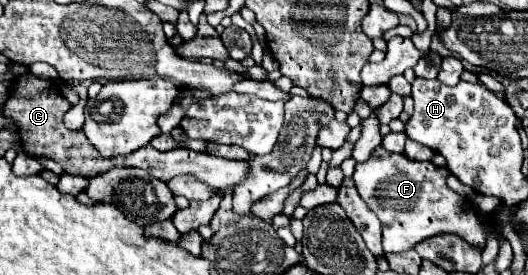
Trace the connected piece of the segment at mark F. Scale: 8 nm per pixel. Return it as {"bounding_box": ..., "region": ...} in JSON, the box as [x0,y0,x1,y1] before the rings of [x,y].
{"bounding_box":[353,145,505,253],"region":[[[381,145],[371,153],[371,157],[365,163],[357,163],[355,173],[353,173],[353,181],[355,181],[359,197],[367,203],[367,207],[379,217],[379,221],[383,225],[383,249],[385,249],[385,253],[401,253],[401,251],[413,249],[415,243],[419,243],[421,239],[441,235],[441,233],[453,233],[477,249],[485,249],[485,243],[487,243],[491,233],[495,235],[497,241],[505,239],[501,233],[501,223],[493,215],[491,215],[491,221],[485,221],[473,209],[469,199],[457,195],[455,191],[451,191],[447,187],[447,183],[445,183],[447,175],[449,175],[449,171],[445,167],[435,167],[431,161],[405,159],[405,155],[397,155],[393,151],[387,151]]]}

